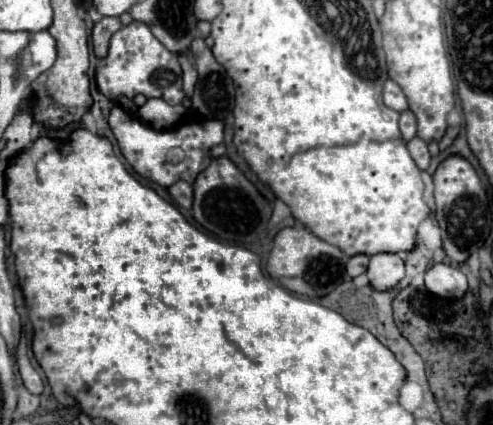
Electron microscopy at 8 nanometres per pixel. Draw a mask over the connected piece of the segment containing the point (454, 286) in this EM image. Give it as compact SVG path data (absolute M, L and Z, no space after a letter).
M435 264L425 272L425 288L441 298L461 298L467 290L467 278L453 266Z

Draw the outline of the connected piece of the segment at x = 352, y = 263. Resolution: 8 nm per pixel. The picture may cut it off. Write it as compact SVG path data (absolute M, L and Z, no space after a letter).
M363 254L349 258L349 260L347 260L347 274L349 274L351 278L363 274L365 268L367 268L367 262L369 262L369 256L363 256Z

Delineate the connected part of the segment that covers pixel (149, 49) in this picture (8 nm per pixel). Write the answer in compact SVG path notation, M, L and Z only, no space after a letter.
M131 22L121 32L113 34L109 54L97 66L97 86L101 94L109 98L143 94L145 98L163 98L169 104L181 104L185 94L181 88L181 66L173 52L169 52L153 34L145 22Z

